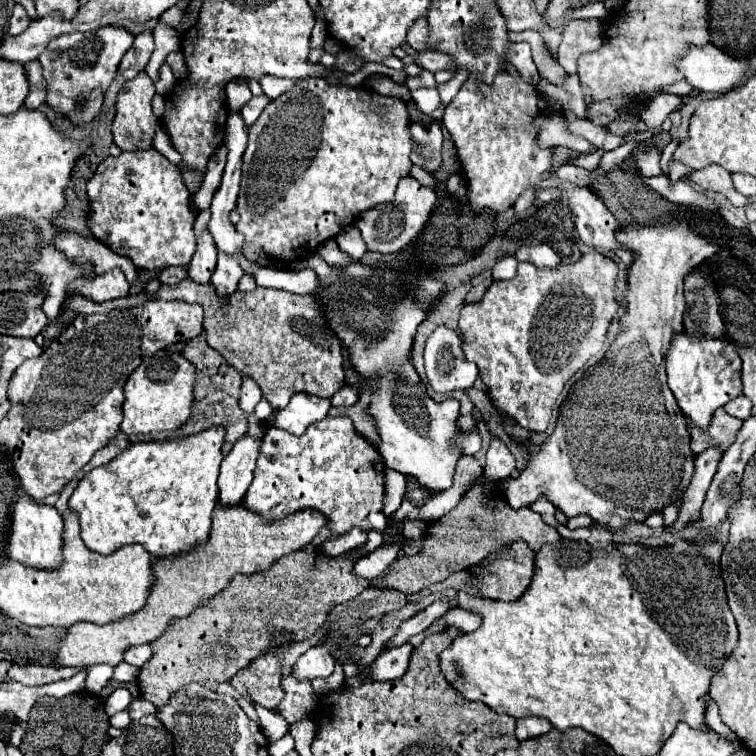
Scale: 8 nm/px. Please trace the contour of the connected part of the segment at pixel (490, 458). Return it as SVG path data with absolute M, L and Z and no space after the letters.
M490 440L488 452L486 452L486 468L484 476L490 480L506 480L516 470L516 460L510 452L510 448L502 440Z

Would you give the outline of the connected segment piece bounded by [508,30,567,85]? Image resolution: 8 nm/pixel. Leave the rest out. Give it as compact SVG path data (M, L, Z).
M534 30L523 32L509 32L508 37L512 42L528 42L533 50L533 60L540 75L555 85L565 83L567 74L557 60L548 52L543 38Z

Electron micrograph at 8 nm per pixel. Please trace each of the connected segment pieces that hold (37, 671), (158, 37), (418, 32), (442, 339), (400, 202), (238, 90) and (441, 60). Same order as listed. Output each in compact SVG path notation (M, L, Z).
M10 666L8 668L8 676L24 686L42 686L42 684L50 684L50 682L58 682L62 678L70 678L74 676L78 670L82 668L66 668L66 666L60 666L60 668L52 668L52 666L26 666L26 668L20 668L20 666Z
M158 22L158 26L156 26L152 32L154 32L154 40L156 40L156 50L154 50L150 62L148 62L148 66L146 66L144 70L146 70L146 74L152 78L152 82L156 82L160 64L166 60L166 56L168 56L170 52L174 52L174 50L180 48L180 40L178 40L176 32L174 32L172 28L164 26L162 22Z
M420 18L414 26L412 26L412 30L408 30L408 44L412 46L412 50L416 50L416 52L420 52L420 50L430 50L430 46L428 46L428 22L424 20L424 18Z
M446 326L436 328L426 342L424 366L428 384L438 394L468 390L478 378L478 368L460 350L462 336Z
M412 176L402 178L400 184L398 184L398 188L396 188L396 196L392 200L394 210L366 210L364 214L360 214L360 218L358 218L356 224L358 224L360 232L362 232L366 248L374 250L374 252L378 252L382 256L390 256L390 254L400 252L424 228L424 224L430 218L434 202L436 202L436 192L432 188L422 186Z
M236 78L226 84L226 106L232 112L238 112L250 98L252 98L252 92L248 88L246 78Z
M420 52L416 54L416 64L422 66L428 72L438 70L450 70L452 72L452 60L448 60L448 54L436 54L436 52Z

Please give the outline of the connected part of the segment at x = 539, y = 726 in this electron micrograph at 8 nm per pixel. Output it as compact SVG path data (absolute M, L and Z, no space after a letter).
M520 718L518 720L518 726L516 726L516 738L522 742L522 740L528 740L528 738L538 738L542 734L546 734L548 730L552 728L552 724L544 718Z

